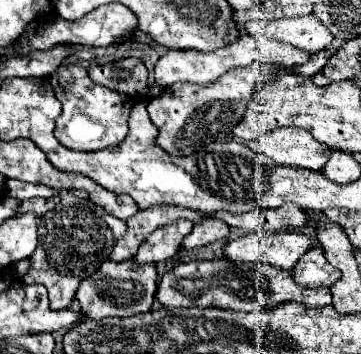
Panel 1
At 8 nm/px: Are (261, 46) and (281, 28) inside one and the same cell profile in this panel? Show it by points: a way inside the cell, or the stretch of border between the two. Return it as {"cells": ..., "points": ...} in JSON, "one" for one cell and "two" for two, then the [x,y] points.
{"cells":"two","points":[[266,37],[275,39],[276,41],[281,41],[282,43],[293,45],[294,47],[300,48],[302,51],[311,54]]}

